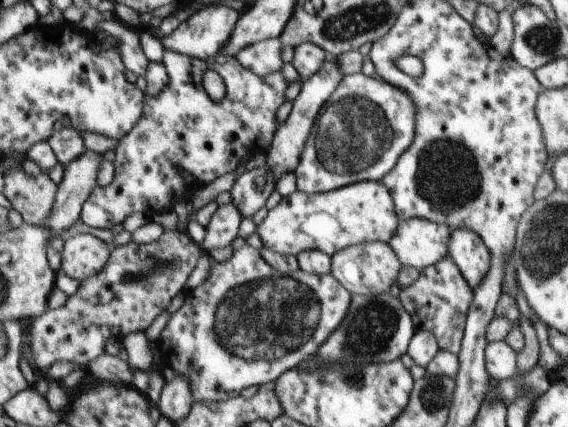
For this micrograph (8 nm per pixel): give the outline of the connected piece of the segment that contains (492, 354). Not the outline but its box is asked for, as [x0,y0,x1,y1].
[486,340,517,382]

